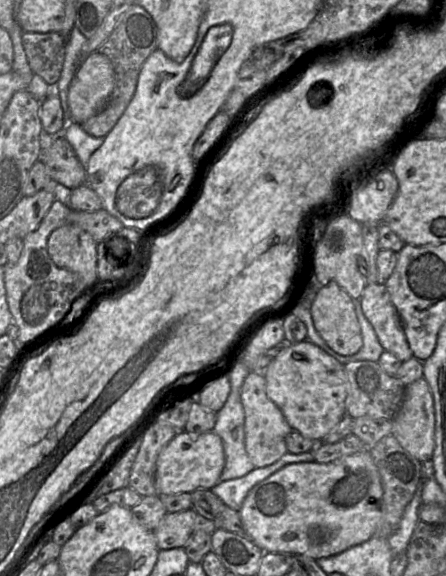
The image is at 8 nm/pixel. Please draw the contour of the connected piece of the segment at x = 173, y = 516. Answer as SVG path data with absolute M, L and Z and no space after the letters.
M192 508L167 513L153 530L158 548L161 550L184 547L196 523L197 512Z

